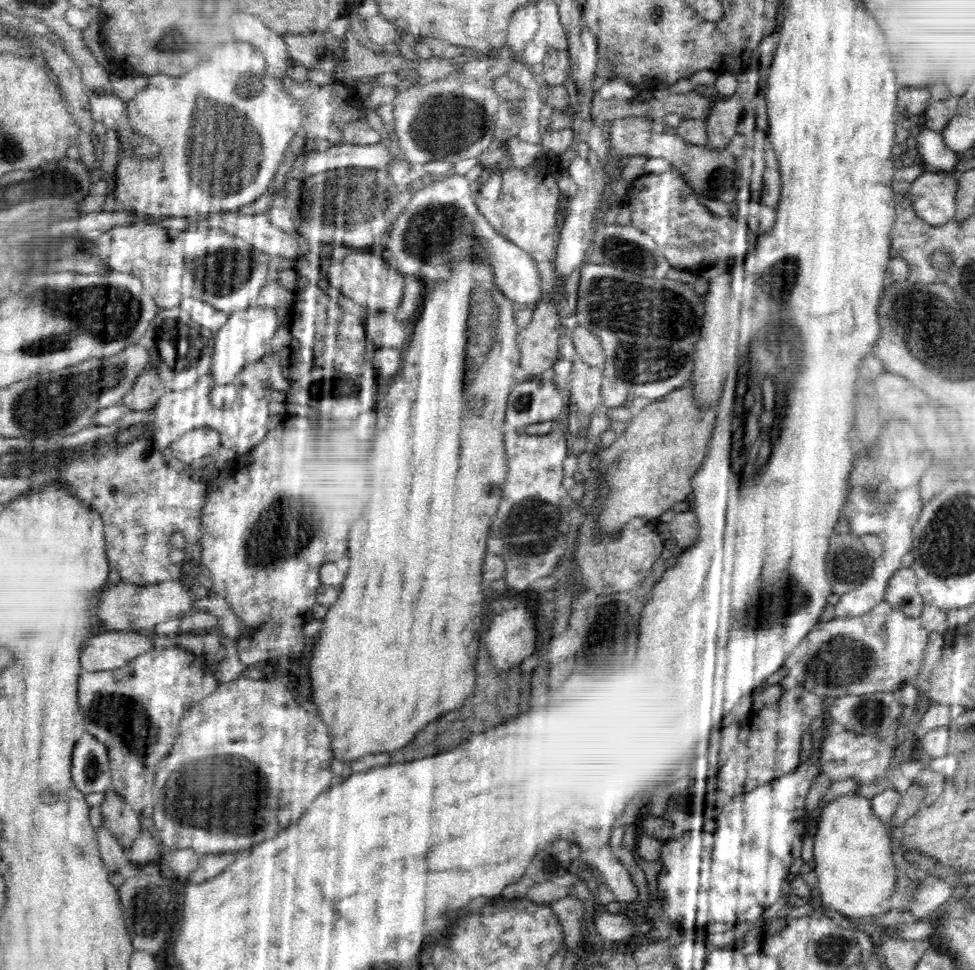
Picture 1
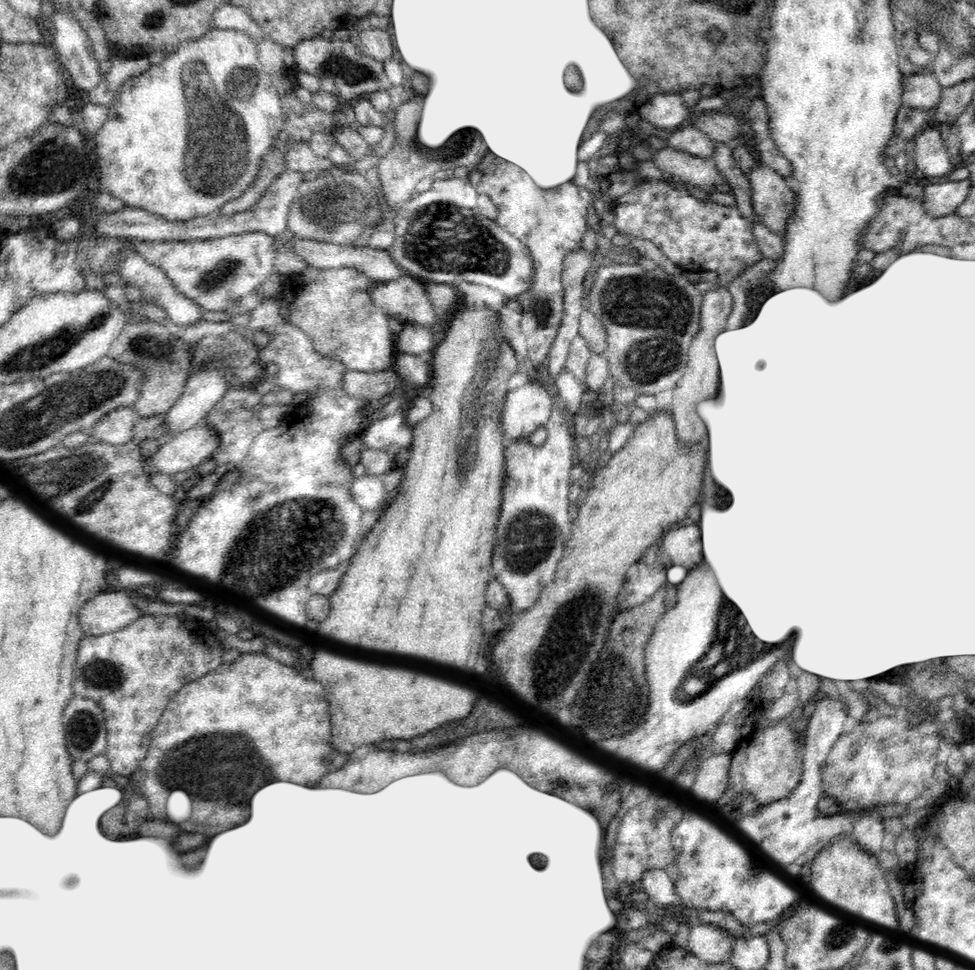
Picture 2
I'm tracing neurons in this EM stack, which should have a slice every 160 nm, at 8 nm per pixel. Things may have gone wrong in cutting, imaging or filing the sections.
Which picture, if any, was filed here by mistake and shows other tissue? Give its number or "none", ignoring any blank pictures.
none

